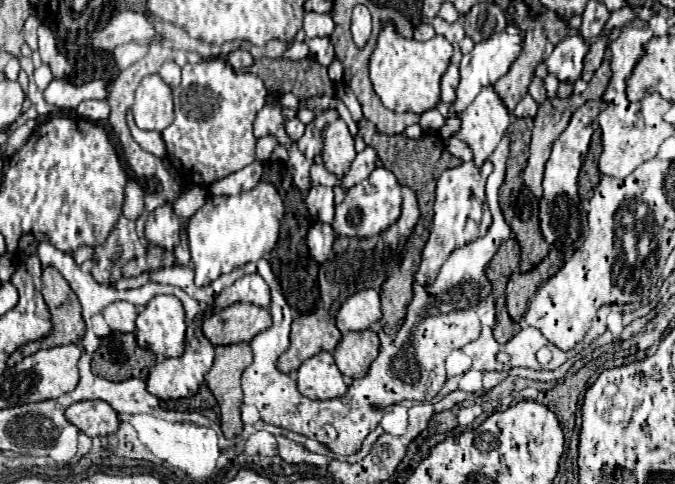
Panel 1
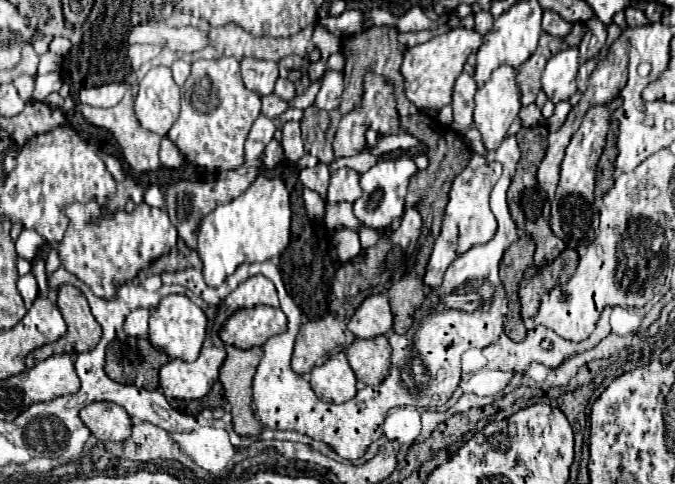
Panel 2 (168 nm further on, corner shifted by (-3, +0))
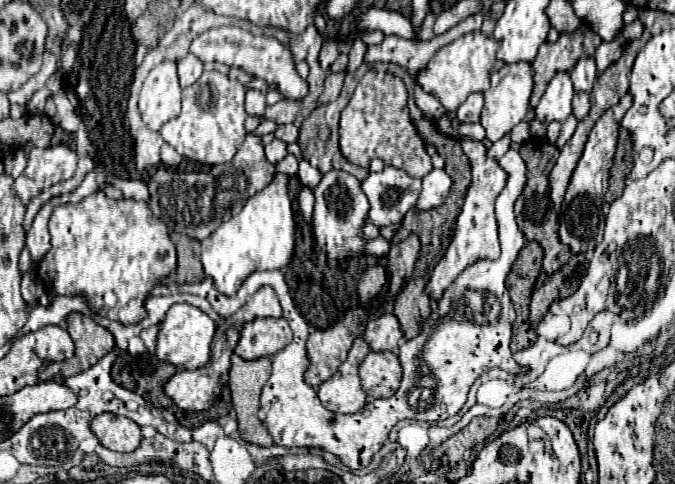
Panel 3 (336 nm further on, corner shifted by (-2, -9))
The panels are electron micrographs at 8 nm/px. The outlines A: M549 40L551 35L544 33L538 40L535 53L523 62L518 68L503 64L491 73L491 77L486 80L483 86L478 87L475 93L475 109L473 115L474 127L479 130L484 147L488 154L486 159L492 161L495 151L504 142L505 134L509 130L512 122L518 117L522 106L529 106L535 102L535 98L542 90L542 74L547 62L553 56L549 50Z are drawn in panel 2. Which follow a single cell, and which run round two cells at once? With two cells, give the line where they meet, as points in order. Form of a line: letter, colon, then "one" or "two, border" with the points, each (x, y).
A: two, border (518, 68), (517, 84), (522, 105)

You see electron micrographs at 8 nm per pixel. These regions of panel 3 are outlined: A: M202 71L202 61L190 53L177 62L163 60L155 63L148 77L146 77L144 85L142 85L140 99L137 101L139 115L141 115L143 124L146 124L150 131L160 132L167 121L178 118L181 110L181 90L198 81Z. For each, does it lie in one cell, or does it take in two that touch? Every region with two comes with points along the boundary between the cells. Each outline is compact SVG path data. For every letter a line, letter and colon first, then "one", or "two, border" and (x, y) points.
A: two, border (177, 62), (176, 74), (181, 89)

